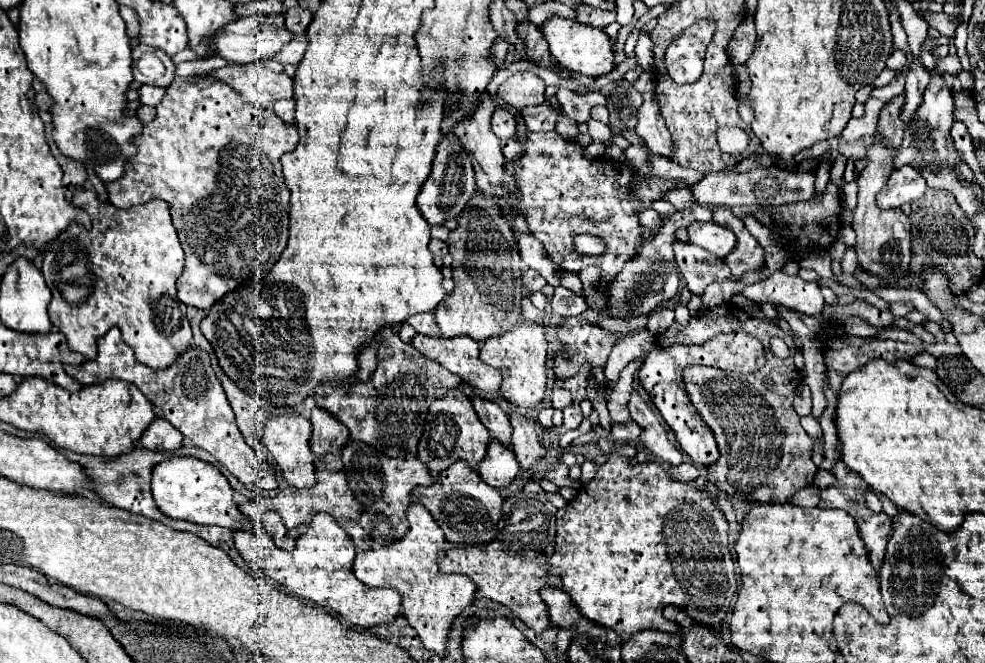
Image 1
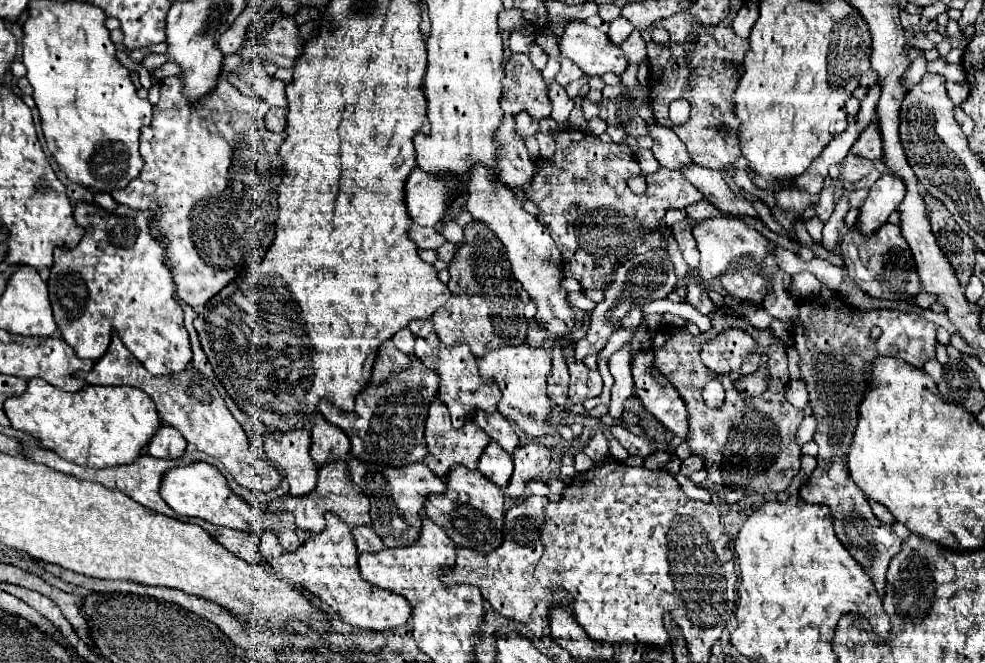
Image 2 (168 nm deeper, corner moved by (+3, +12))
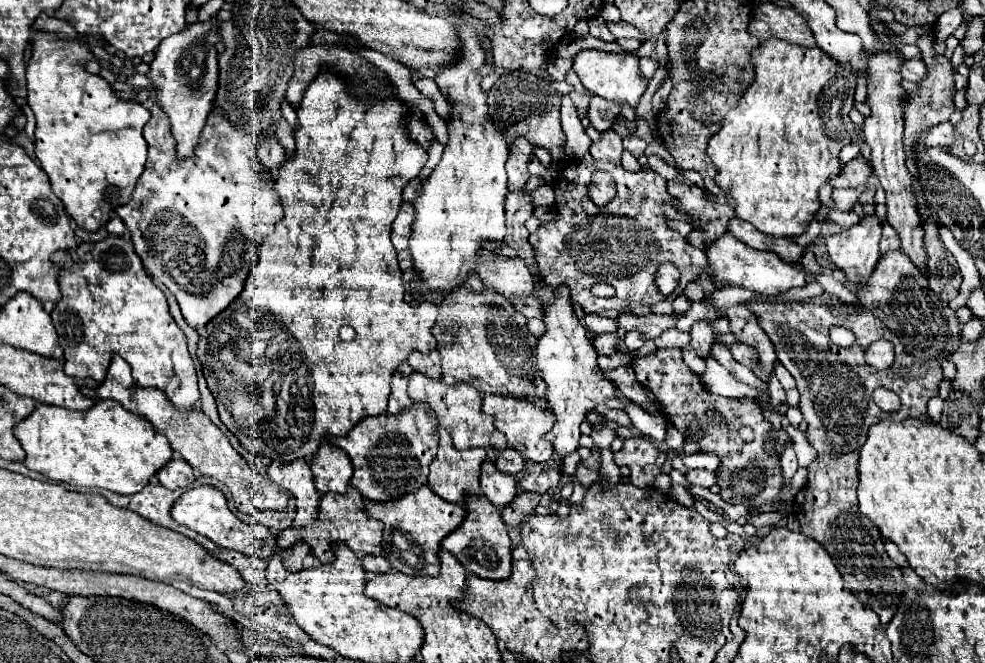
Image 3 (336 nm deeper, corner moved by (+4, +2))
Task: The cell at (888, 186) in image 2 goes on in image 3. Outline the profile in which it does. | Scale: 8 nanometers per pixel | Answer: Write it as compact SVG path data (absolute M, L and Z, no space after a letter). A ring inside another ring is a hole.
M877 204L875 206L875 216L867 216L865 220L861 220L859 224L839 232L839 234L833 234L827 238L827 252L829 252L829 258L831 262L845 272L845 278L847 278L847 284L865 284L867 278L871 276L871 272L875 270L875 264L879 262L879 238L881 238L881 228L883 228L883 218L887 214L887 208L883 204Z

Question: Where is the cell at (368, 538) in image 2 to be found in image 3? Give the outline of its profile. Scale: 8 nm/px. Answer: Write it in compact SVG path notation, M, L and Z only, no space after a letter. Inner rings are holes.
M365 556L363 558L363 568L367 572L375 572L375 574L385 574L391 570L391 564L383 558L383 556Z

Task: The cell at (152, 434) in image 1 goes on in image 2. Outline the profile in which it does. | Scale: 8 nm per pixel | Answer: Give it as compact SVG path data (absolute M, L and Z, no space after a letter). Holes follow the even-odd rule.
M162 424L156 430L156 434L152 436L152 442L148 444L148 454L156 456L156 458L176 458L184 450L186 450L184 436L168 424Z

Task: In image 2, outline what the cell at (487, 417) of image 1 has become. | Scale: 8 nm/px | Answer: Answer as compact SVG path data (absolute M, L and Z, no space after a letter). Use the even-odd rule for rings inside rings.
M474 414L474 422L490 436L494 438L508 454L514 452L518 446L518 434L512 428L512 422L508 422L504 416L496 414Z

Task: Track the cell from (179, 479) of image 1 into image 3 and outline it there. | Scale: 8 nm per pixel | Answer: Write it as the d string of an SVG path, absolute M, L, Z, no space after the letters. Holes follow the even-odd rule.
M201 486L201 488L193 488L189 492L185 492L181 496L181 500L175 502L173 510L171 510L171 516L173 520L177 520L179 524L185 524L187 528L199 532L201 536L205 538L211 538L217 546L221 548L229 548L229 550L237 550L237 552L243 552L243 554L249 554L249 556L255 556L259 560L267 560L271 558L273 554L277 554L275 550L275 540L269 538L269 540L263 540L263 526L257 526L257 524L247 524L247 522L241 522L229 508L227 508L227 500L225 496L213 488L213 486Z

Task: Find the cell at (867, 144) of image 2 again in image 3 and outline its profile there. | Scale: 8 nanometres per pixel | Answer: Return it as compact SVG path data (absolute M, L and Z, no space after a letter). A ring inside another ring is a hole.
M859 156L843 166L841 174L835 180L831 180L831 188L857 188L865 184L869 176L871 176L871 168L863 160L863 156Z

